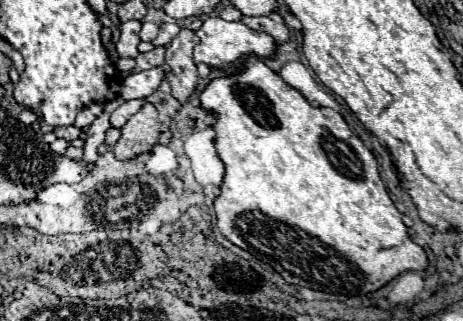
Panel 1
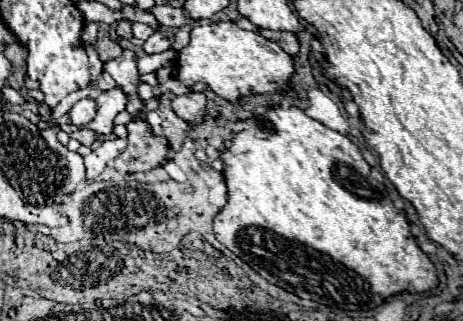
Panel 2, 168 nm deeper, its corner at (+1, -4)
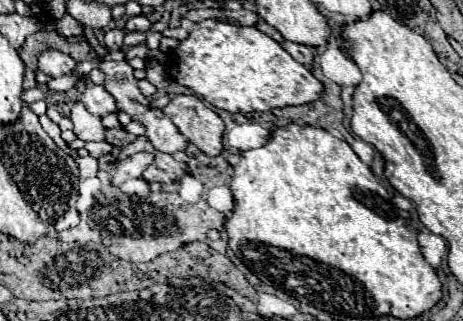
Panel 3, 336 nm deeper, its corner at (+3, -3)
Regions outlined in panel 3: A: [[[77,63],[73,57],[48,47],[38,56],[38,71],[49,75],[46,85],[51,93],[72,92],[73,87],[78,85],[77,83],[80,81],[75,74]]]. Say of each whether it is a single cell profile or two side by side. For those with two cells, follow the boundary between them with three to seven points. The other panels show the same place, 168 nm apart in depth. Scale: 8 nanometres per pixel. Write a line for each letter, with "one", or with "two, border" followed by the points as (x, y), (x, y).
A: one

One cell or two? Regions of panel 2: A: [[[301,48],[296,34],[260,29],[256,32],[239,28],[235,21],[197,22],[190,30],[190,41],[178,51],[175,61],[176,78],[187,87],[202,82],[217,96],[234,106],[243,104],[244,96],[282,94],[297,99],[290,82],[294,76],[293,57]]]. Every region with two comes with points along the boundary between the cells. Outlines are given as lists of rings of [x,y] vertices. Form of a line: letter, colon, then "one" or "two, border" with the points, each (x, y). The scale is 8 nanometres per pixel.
A: two, border (255, 32), (274, 41), (292, 57)

